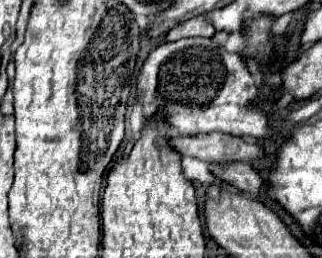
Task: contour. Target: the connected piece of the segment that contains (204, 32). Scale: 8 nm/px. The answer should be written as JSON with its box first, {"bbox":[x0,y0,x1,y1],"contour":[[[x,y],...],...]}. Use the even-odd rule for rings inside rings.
{"bbox":[167,17,215,41],"contour":[[[193,17],[189,21],[175,25],[167,33],[167,41],[175,41],[175,39],[183,39],[183,37],[211,37],[213,33],[215,33],[215,29],[205,17]]]}

